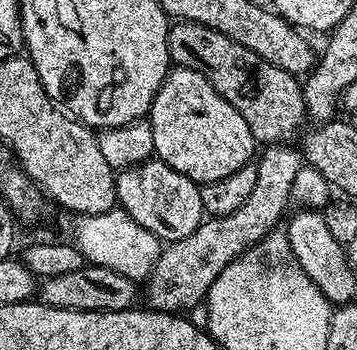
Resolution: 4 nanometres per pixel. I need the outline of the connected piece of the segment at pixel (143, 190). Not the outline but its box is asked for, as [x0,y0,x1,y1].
[116,159,203,243]

